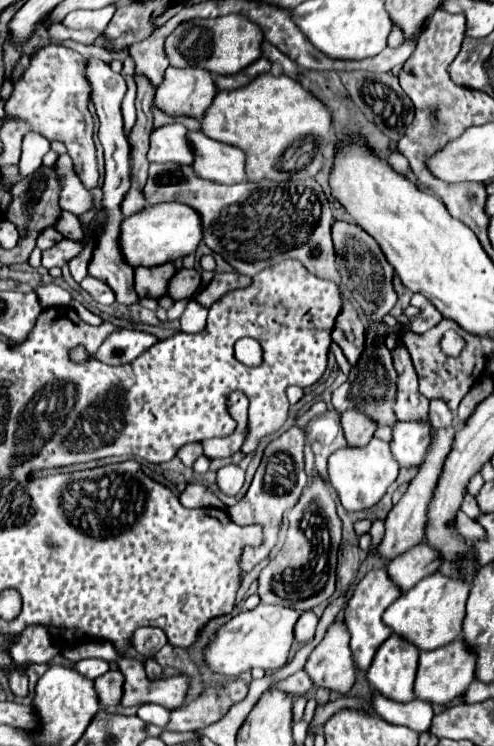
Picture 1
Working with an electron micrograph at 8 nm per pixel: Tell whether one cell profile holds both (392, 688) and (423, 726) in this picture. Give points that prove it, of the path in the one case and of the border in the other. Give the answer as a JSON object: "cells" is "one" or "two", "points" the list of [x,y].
{"cells":"two","points":[[373,691],[380,692],[383,696],[386,696],[387,698],[394,700],[395,702],[407,703],[412,702],[416,699]]}

